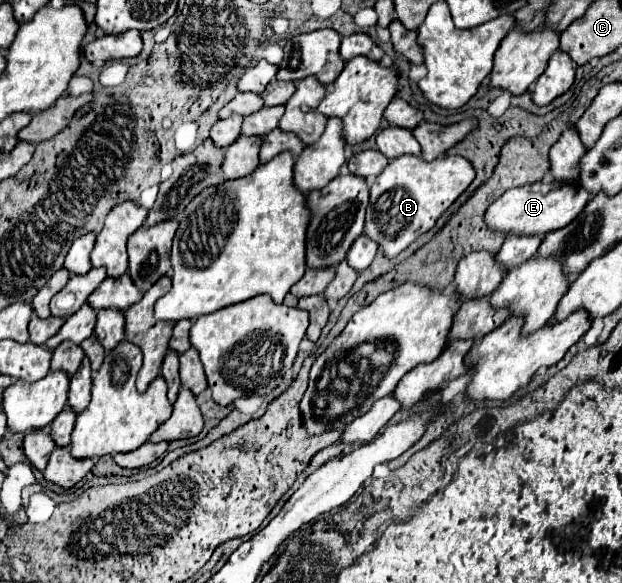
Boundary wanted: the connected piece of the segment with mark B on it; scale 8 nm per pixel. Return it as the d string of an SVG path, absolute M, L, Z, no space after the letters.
M417 155L391 159L371 185L365 235L375 239L387 257L399 255L421 233L435 225L439 215L471 185L473 179L475 169L461 155L445 155L435 161L425 161Z

